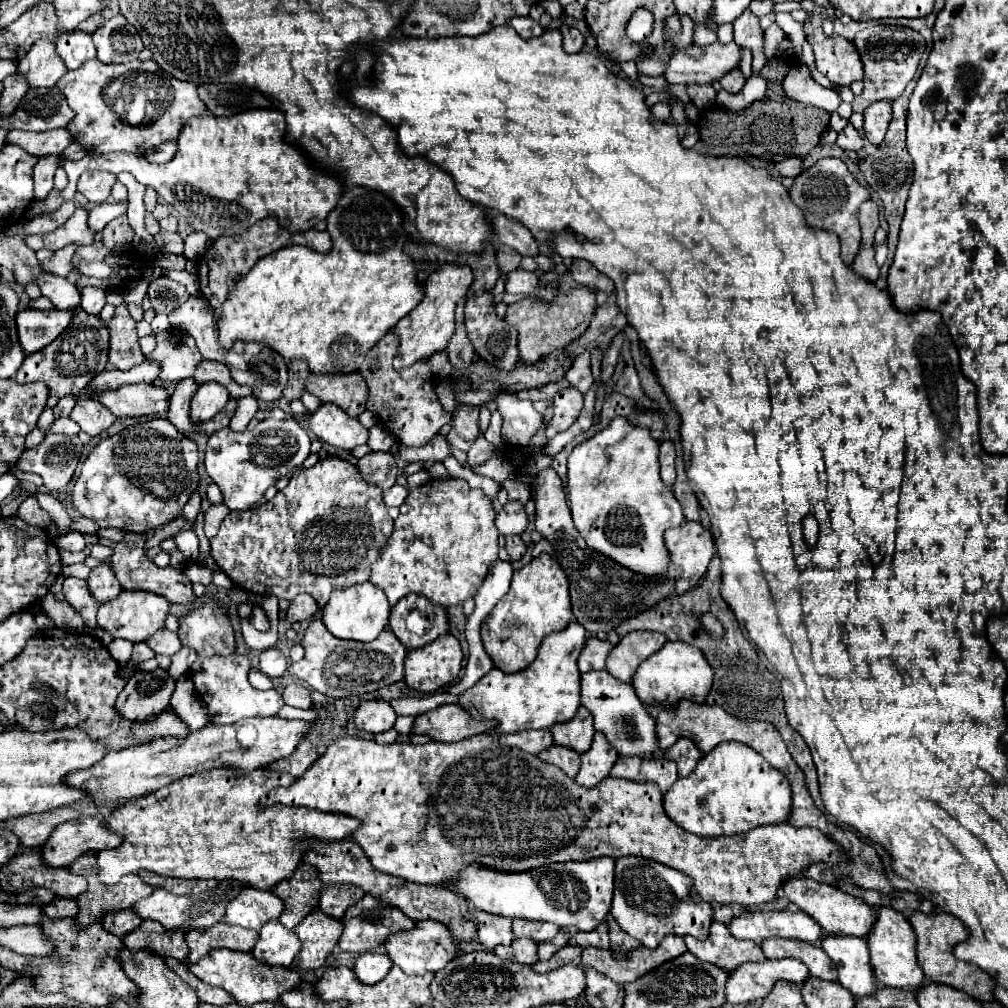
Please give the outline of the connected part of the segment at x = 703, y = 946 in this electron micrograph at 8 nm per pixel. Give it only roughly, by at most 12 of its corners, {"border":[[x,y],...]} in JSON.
{"border":[[712,922],[706,940],[684,936],[698,960],[734,970],[766,960],[758,944],[734,940],[728,928]]}

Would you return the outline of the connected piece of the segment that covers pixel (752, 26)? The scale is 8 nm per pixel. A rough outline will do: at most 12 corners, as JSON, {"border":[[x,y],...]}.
{"border":[[750,10],[734,20],[734,42],[752,50],[752,70],[770,62],[764,30]]}

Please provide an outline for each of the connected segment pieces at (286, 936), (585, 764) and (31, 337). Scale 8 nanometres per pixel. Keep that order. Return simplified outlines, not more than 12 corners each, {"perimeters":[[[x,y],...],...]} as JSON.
{"perimeters":[[[280,920],[260,930],[252,950],[270,966],[288,968],[302,944]],[[602,732],[582,754],[576,782],[594,788],[610,774],[618,752]],[[20,310],[16,328],[24,352],[48,346],[70,324],[62,310]]]}

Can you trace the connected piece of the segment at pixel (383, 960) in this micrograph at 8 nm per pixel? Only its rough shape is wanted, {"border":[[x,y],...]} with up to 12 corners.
{"border":[[364,952],[354,964],[360,982],[380,982],[392,968],[386,954]]}

